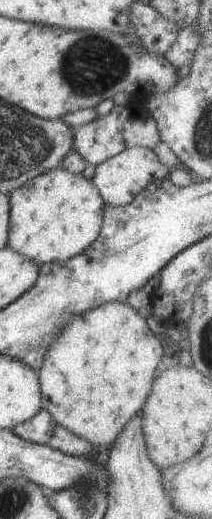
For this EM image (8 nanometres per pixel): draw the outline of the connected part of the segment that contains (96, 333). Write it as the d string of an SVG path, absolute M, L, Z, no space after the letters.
M107 302L99 308L85 310L63 328L61 336L51 344L38 372L41 406L53 416L55 425L67 428L75 436L85 438L96 449L113 444L125 424L135 418L147 400L157 371L162 367L163 345L137 310L128 302Z

